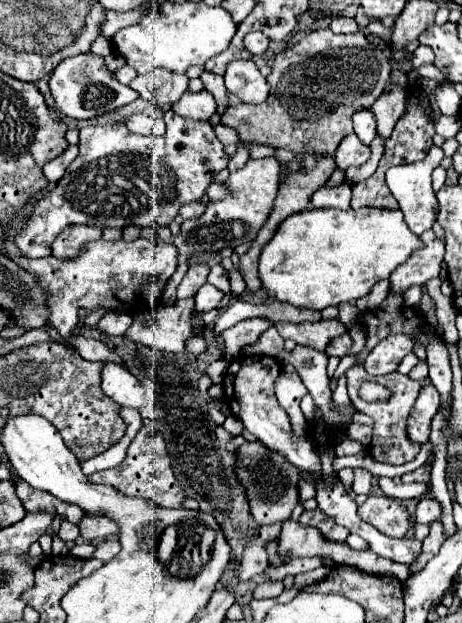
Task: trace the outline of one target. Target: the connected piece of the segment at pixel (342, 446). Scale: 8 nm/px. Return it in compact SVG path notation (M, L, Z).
M347 438L347 440L343 440L343 442L339 442L339 444L335 446L335 454L337 454L337 456L351 456L351 454L359 454L361 450L363 450L363 446L361 446L359 442L351 440L351 438Z

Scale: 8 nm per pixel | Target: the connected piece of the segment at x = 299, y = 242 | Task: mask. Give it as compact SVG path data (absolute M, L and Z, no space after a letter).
M303 210L287 216L263 246L259 256L261 288L267 296L297 308L339 306L369 294L373 284L389 278L419 244L423 242L407 228L399 210Z

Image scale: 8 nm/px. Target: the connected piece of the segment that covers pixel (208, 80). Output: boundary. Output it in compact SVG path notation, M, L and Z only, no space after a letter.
M205 70L205 72L201 74L201 80L203 80L205 88L215 96L215 100L217 100L217 104L219 104L219 112L225 112L229 104L227 104L227 90L225 90L225 84L223 84L223 76Z

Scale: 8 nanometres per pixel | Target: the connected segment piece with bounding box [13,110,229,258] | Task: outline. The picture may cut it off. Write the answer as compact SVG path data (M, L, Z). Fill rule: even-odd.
M165 112L167 132L163 136L139 136L127 130L125 124L113 126L85 126L79 132L79 156L69 164L65 176L57 182L57 186L39 198L33 206L33 212L25 216L23 226L17 228L15 246L27 258L43 258L49 256L51 244L55 236L67 224L91 224L99 228L125 228L129 224L137 226L169 226L173 218L179 214L179 208L185 200L197 200L205 194L211 178L227 168L229 156L223 152L223 144L217 140L213 126L209 120L189 120L181 118L175 112Z

